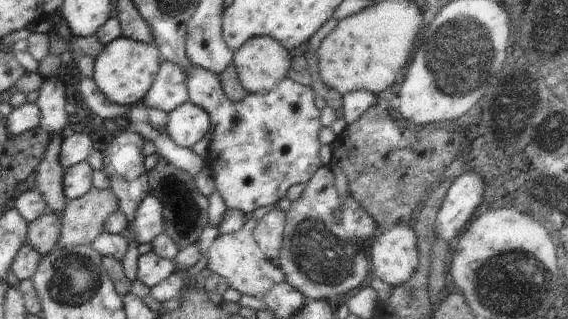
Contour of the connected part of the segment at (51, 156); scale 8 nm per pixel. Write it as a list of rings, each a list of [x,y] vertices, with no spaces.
[[[60,133],[51,134],[50,142],[35,170],[35,188],[45,198],[48,207],[46,212],[60,216],[68,203],[63,185],[65,171],[60,162],[60,147],[65,136]]]

